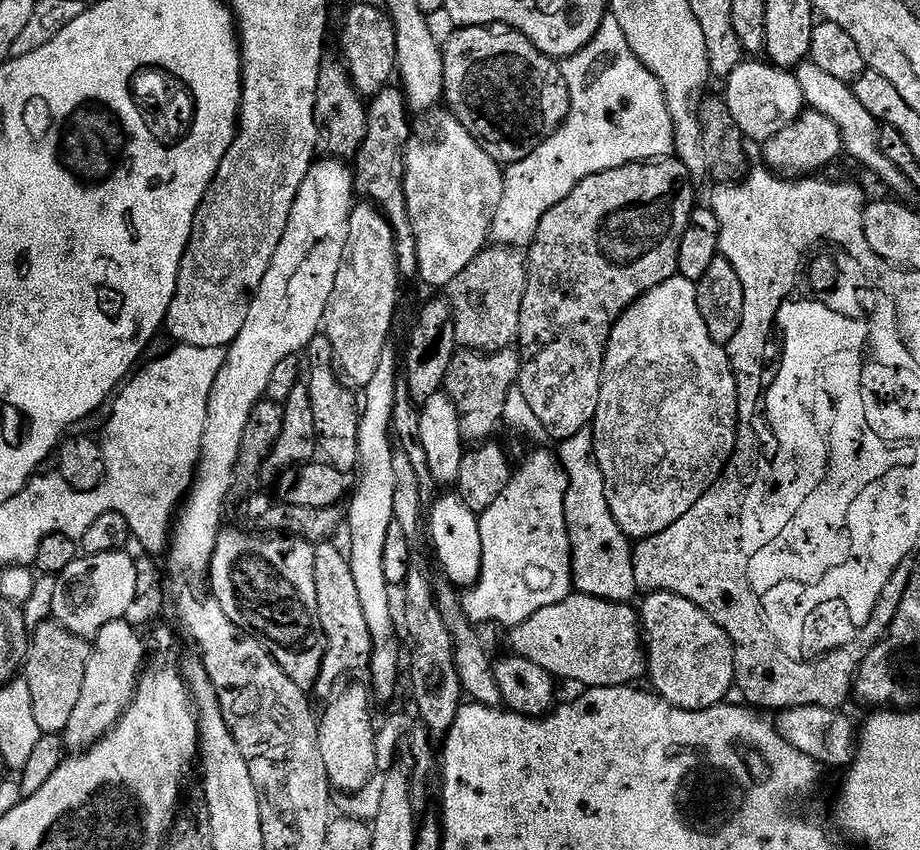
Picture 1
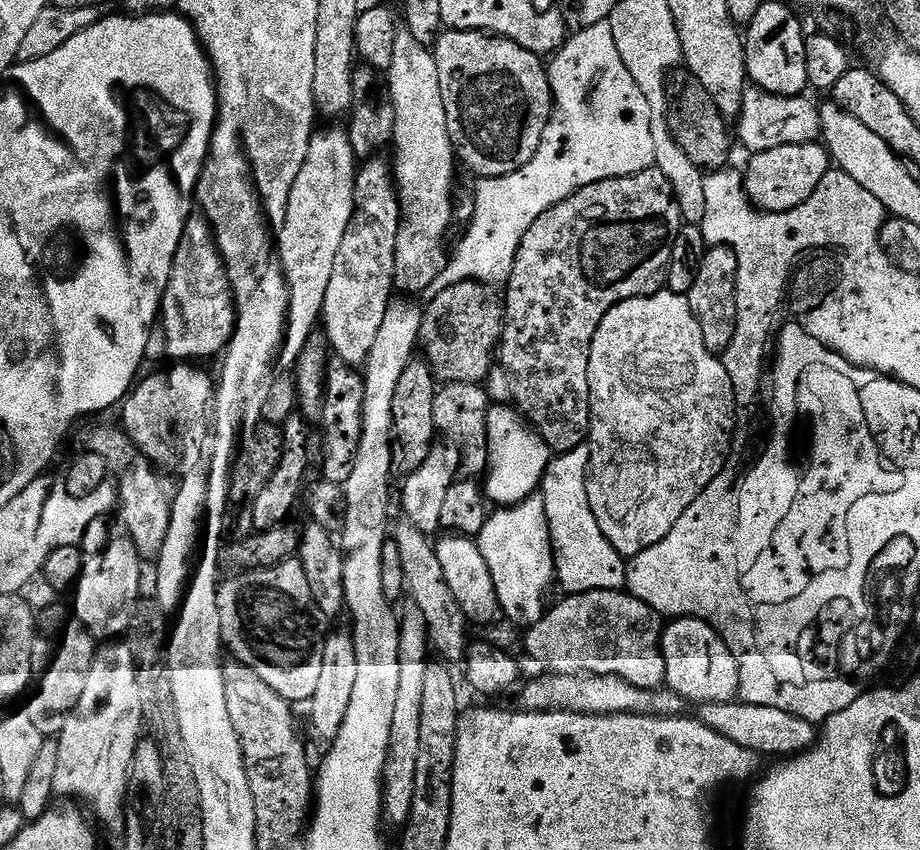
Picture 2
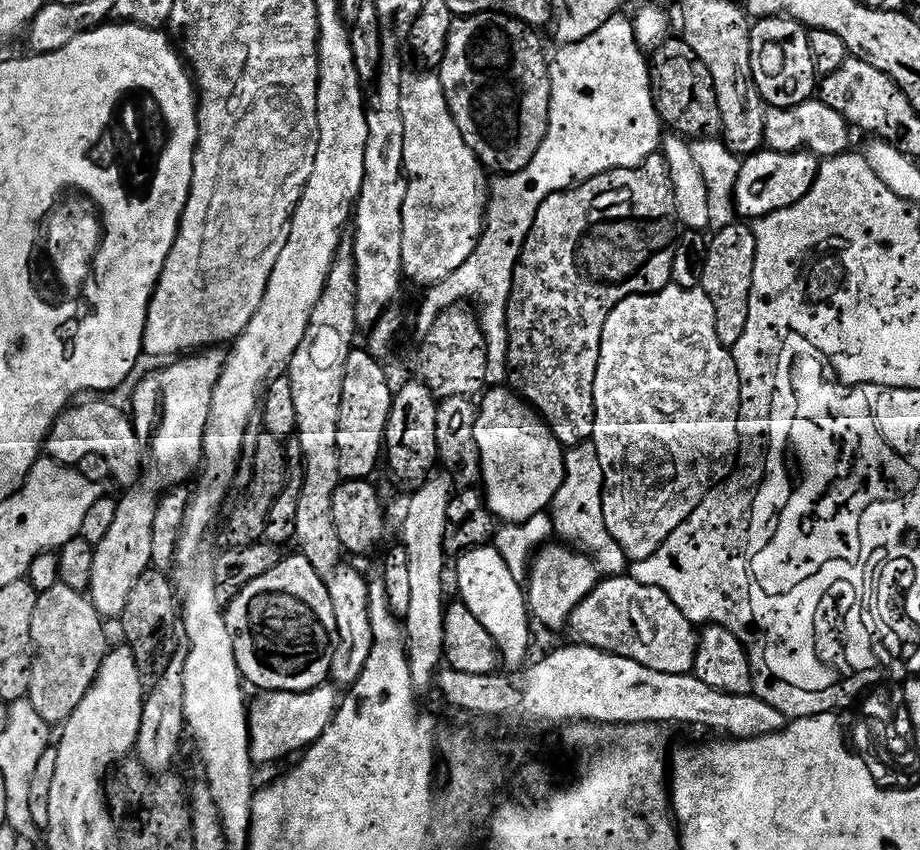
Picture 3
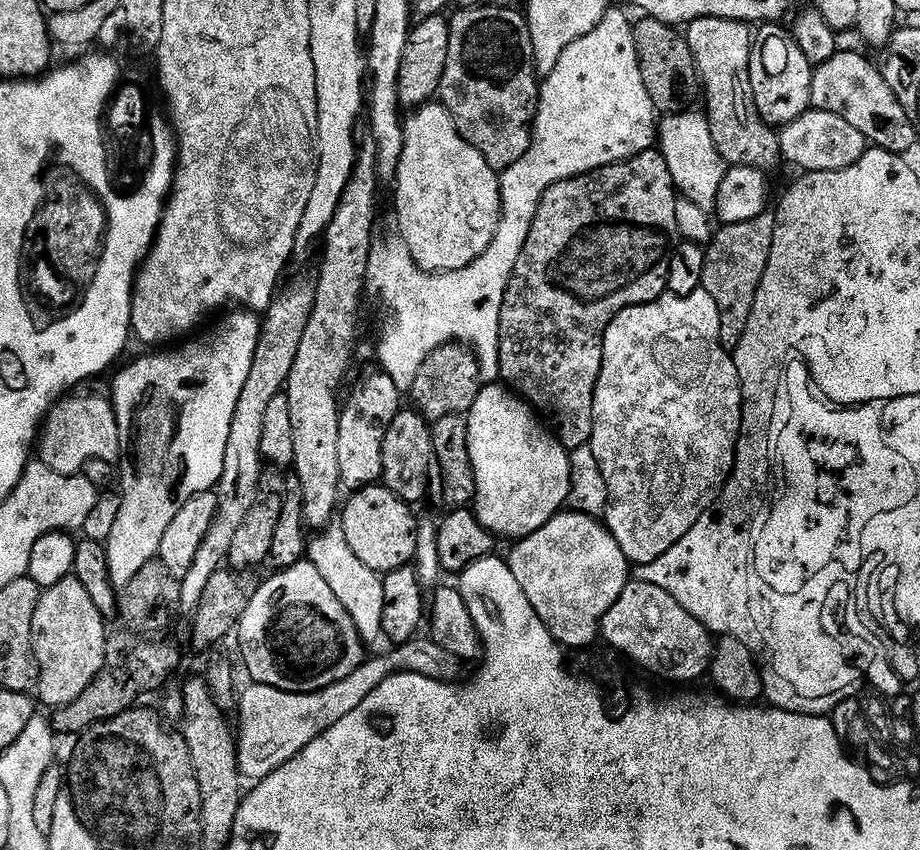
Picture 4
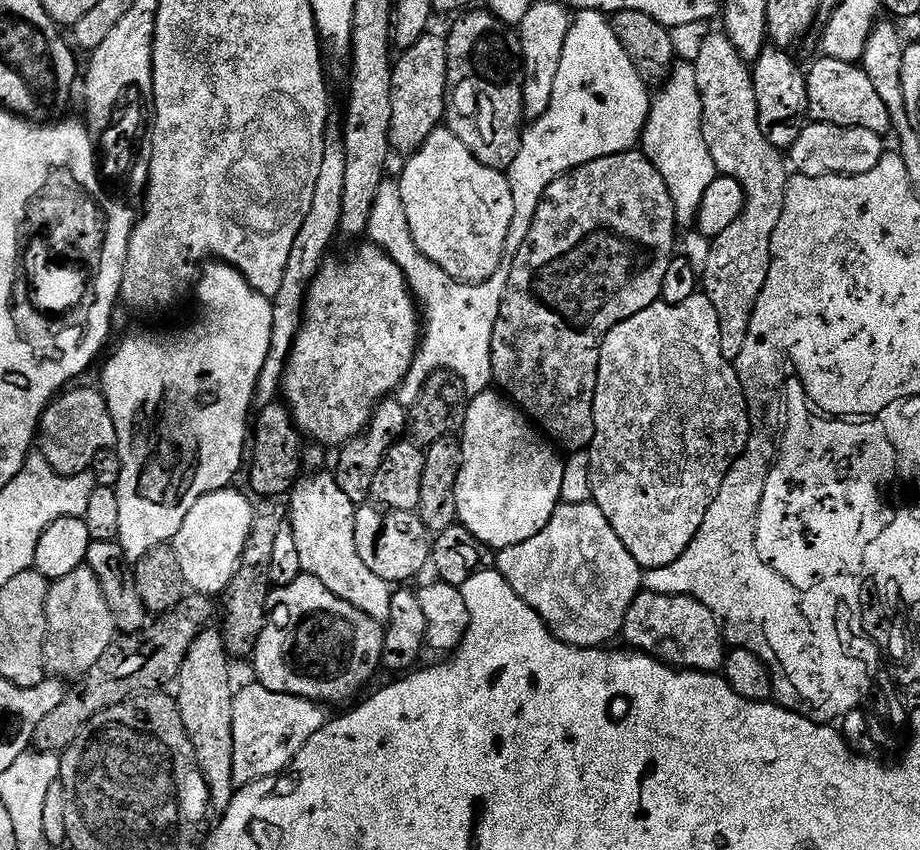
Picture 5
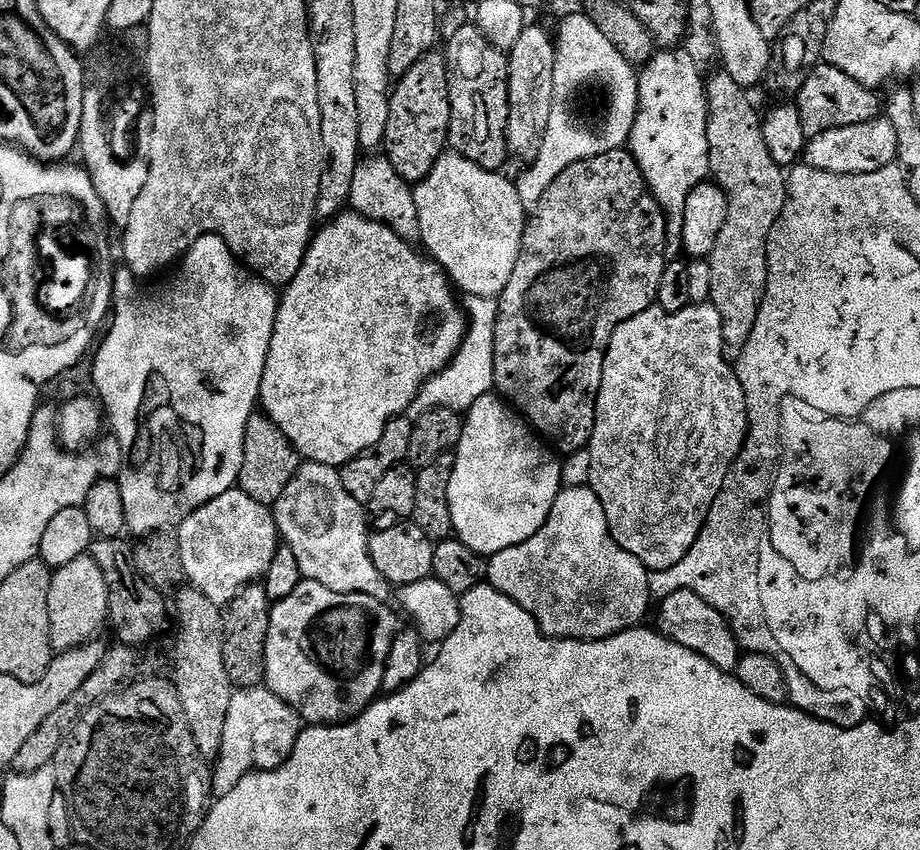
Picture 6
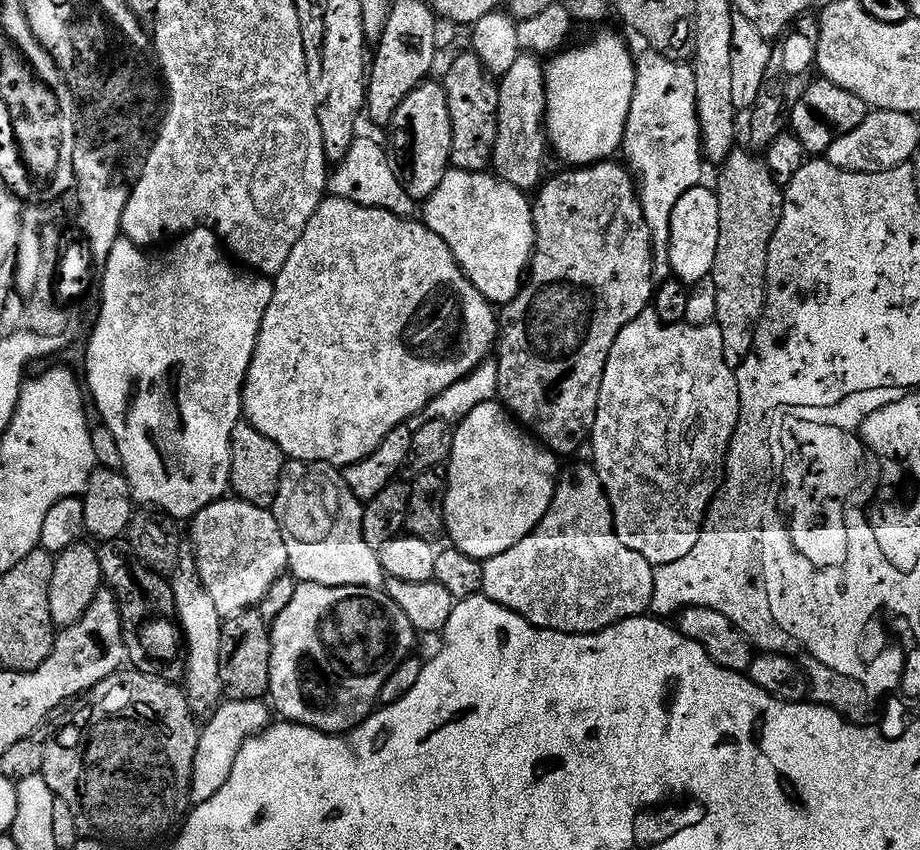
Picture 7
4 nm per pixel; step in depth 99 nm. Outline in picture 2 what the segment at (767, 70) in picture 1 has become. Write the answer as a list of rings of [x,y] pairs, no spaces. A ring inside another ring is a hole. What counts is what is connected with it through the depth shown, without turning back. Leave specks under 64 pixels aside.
[[[752,86],[747,89],[743,93],[742,101],[744,100],[744,105],[740,108],[740,136],[738,132],[738,140],[745,144],[746,147],[749,148],[749,153],[755,154],[757,152],[765,152],[766,150],[774,150],[778,146],[782,146],[783,144],[803,144],[807,142],[812,142],[817,139],[816,136],[819,132],[822,132],[822,111],[820,112],[820,108],[818,105],[815,104],[812,100],[807,100],[807,95],[799,94],[796,96],[781,96],[777,95],[775,92],[768,92],[765,91],[764,88],[760,86]]]

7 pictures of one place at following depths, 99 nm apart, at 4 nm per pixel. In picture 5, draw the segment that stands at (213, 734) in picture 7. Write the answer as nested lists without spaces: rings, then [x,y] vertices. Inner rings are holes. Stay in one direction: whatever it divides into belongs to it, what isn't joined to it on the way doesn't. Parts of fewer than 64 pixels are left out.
[[[252,682],[252,685],[249,688],[244,688],[235,693],[234,699],[232,701],[232,705],[234,706],[234,782],[238,786],[243,786],[246,784],[253,784],[255,780],[261,780],[262,778],[266,778],[267,776],[276,776],[280,772],[284,771],[285,768],[291,764],[292,760],[299,752],[302,750],[302,746],[306,742],[310,742],[310,738],[314,738],[314,734],[318,734],[318,730],[322,730],[324,725],[328,723],[330,716],[329,713],[326,714],[325,705],[315,701],[315,700],[307,700],[306,698],[302,698],[301,696],[291,696],[290,694],[278,694],[274,690],[270,690],[269,688],[264,688],[259,684],[259,682]]]

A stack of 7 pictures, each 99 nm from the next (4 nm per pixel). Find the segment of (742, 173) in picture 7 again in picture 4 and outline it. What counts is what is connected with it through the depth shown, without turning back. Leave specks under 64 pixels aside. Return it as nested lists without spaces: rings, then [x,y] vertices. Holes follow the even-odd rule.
[[[702,18],[693,20],[686,28],[686,39],[694,54],[699,83],[702,85],[702,96],[708,99],[706,108],[710,134],[717,147],[718,154],[729,166],[741,168],[759,168],[769,170],[776,163],[781,163],[779,135],[758,114],[758,106],[754,106],[754,90],[750,86],[750,54],[754,32],[749,25],[740,20],[726,18]],[[771,211],[750,222],[723,225],[713,235],[704,253],[702,286],[706,294],[714,298],[714,306],[718,306],[720,344],[730,353],[735,353],[738,342],[742,342],[742,334],[746,334],[746,322],[750,322],[750,310],[754,310],[754,294],[758,294],[762,274],[766,274],[770,262],[775,225],[776,218]]]

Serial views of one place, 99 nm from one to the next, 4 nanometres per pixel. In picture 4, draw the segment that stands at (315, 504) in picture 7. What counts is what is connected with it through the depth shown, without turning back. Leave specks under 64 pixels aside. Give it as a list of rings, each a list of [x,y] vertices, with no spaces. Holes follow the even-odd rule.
[[[332,522],[323,531],[317,531],[308,541],[306,558],[326,578],[330,590],[334,590],[334,598],[342,602],[346,614],[354,622],[361,641],[369,653],[380,654],[389,647],[386,634],[382,630],[382,586],[384,581],[381,573],[370,570],[350,550],[350,542],[346,542],[346,534],[340,529],[339,523]]]

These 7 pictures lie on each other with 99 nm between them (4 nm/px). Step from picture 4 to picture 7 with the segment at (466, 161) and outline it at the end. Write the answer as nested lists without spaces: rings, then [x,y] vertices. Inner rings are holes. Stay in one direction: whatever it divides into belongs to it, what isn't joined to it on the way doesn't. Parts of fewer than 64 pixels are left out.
[[[452,168],[438,182],[438,190],[430,194],[422,204],[422,222],[454,254],[458,266],[463,270],[464,276],[479,292],[494,306],[503,306],[519,294],[526,279],[526,273],[532,263],[532,251],[536,249],[536,231],[532,217],[532,204],[523,191],[507,184],[495,174],[488,172],[464,172],[460,168]]]

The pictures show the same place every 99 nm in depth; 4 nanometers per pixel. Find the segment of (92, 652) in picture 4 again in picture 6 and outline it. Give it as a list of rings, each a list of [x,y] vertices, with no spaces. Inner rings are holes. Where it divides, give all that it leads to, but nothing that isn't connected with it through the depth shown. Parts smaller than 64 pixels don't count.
[[[92,555],[79,556],[74,562],[55,569],[50,582],[50,634],[52,647],[57,653],[80,648],[101,634],[100,627],[110,620],[108,611],[108,587],[104,568],[94,562]]]

